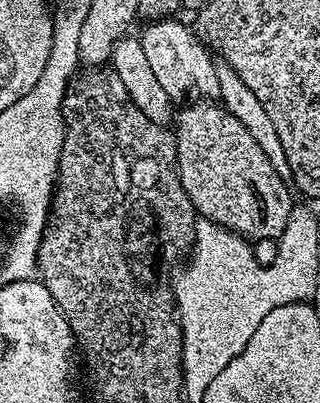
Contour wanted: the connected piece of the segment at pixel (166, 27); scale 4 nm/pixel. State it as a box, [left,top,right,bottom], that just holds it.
[139,17,218,100]

